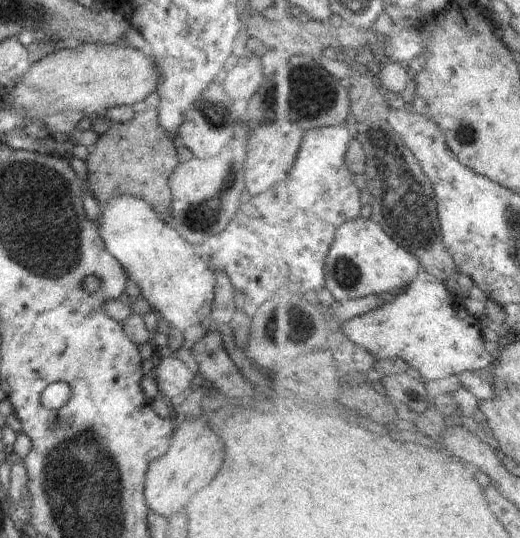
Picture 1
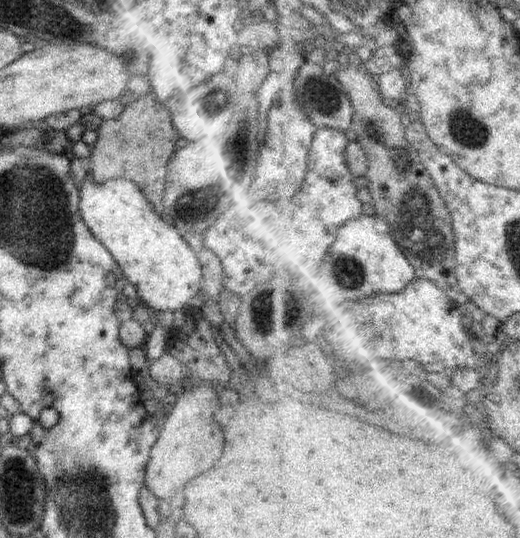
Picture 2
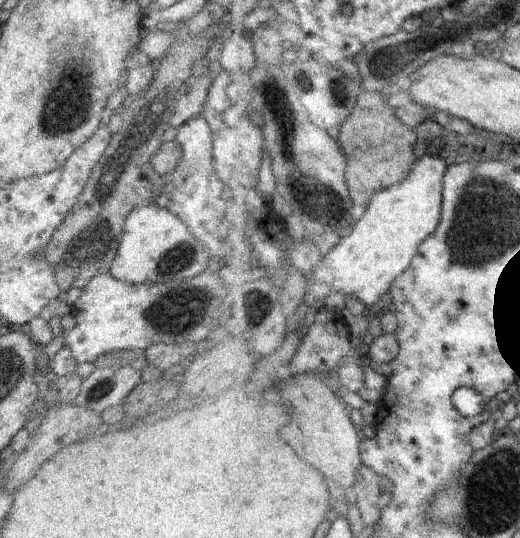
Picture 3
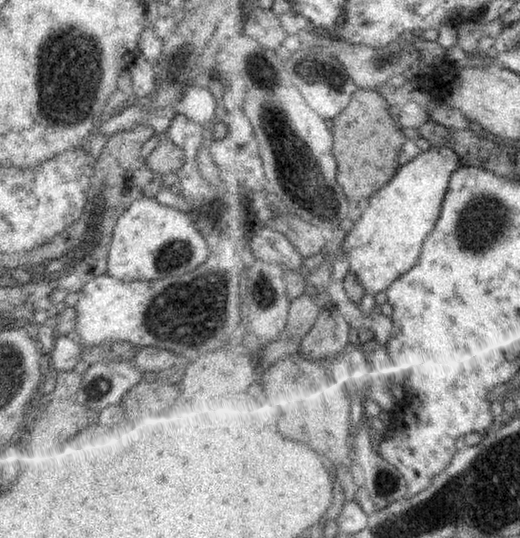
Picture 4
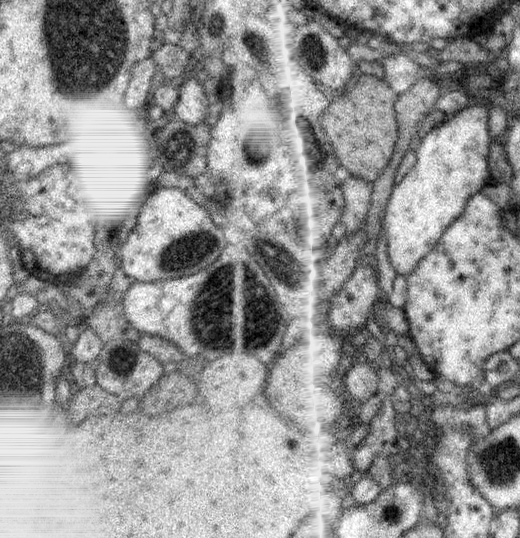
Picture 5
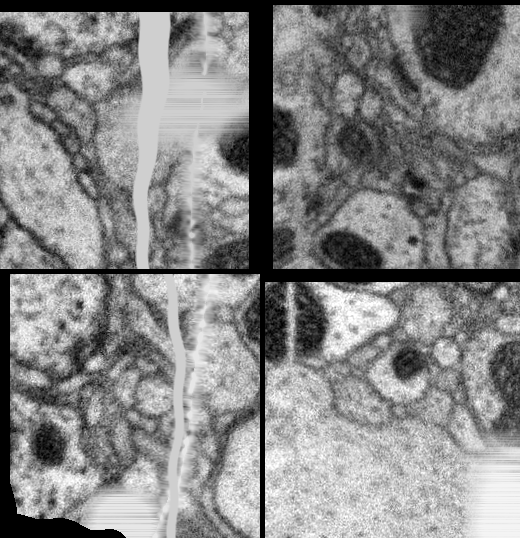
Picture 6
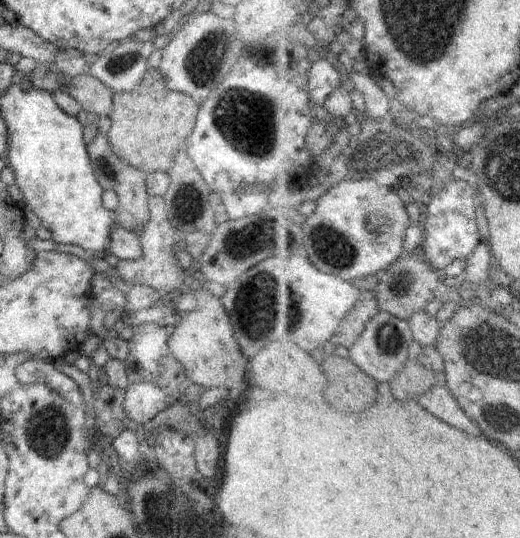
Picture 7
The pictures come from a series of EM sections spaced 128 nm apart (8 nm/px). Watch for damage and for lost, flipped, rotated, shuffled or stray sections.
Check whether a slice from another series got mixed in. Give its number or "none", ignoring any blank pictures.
none

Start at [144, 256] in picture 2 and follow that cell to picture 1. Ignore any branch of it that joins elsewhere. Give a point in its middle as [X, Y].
[172, 283]

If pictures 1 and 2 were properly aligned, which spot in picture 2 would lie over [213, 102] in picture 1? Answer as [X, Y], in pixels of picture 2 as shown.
[216, 108]

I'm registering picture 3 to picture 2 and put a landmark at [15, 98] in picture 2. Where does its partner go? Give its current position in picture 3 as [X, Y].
[500, 103]

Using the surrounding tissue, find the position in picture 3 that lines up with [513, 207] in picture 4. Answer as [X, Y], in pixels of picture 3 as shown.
[518, 206]

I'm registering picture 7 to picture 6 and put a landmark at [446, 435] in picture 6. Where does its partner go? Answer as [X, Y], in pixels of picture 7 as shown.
[436, 418]

